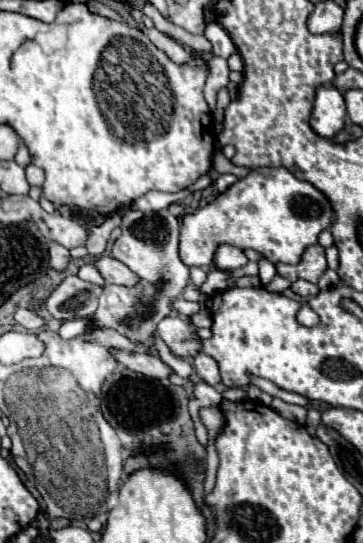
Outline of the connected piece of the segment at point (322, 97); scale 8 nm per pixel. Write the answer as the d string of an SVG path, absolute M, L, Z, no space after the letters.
M320 85L314 97L314 109L310 125L320 137L334 137L346 121L346 105L342 93L328 85Z

